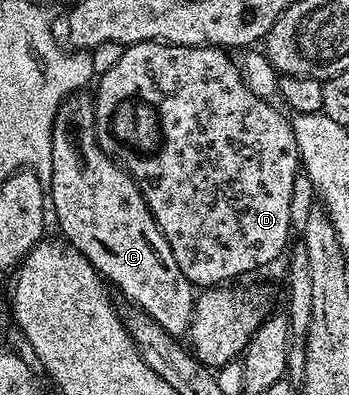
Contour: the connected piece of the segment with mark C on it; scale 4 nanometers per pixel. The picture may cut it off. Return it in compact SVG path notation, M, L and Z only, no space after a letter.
M72 93L64 99L53 125L53 157L49 161L49 207L53 219L59 222L62 238L72 243L112 288L124 295L128 304L140 307L165 333L183 337L191 330L191 314L195 311L196 288L177 269L173 249L161 233L145 197L131 176L116 160L106 155L95 139L95 100L87 93Z

